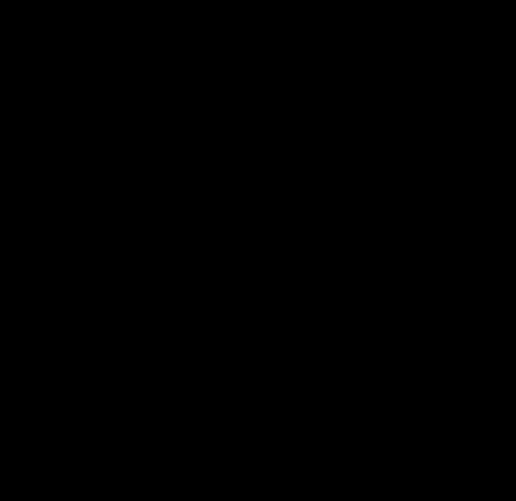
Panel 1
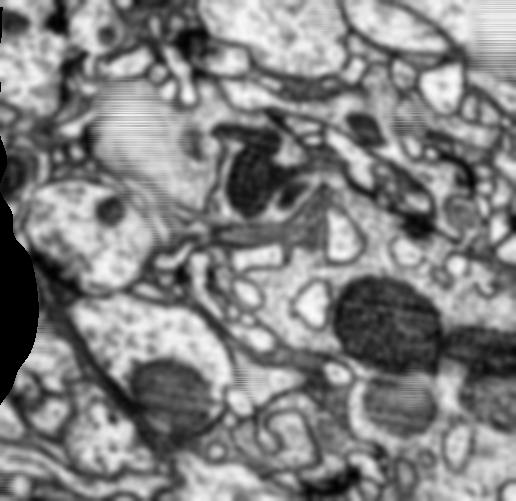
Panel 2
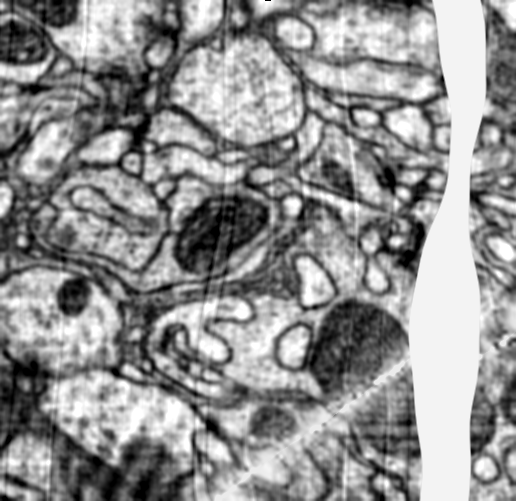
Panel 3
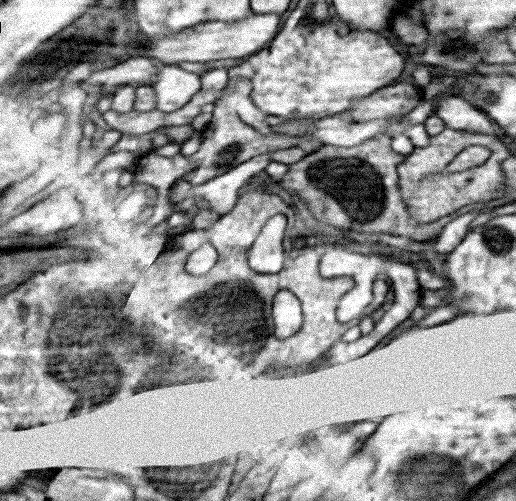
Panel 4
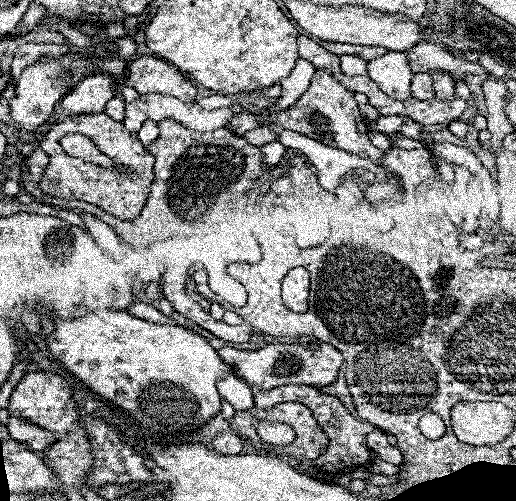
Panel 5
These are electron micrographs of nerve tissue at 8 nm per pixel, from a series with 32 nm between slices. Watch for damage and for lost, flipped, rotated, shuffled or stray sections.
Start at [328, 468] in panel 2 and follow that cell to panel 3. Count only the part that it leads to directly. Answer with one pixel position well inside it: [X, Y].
[352, 490]

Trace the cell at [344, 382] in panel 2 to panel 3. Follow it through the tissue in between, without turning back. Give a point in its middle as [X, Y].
[254, 422]

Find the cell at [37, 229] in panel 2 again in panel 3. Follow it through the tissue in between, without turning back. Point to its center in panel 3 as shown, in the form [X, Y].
[50, 320]

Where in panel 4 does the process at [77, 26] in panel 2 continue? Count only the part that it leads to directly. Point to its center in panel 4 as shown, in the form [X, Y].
[503, 98]

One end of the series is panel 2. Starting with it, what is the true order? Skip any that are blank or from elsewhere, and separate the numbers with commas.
2, 4, 5, 3

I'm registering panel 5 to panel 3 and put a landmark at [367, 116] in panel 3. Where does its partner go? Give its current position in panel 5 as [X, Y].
[355, 63]

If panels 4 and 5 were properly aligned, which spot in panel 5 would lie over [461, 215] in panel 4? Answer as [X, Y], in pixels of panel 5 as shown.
[93, 213]

